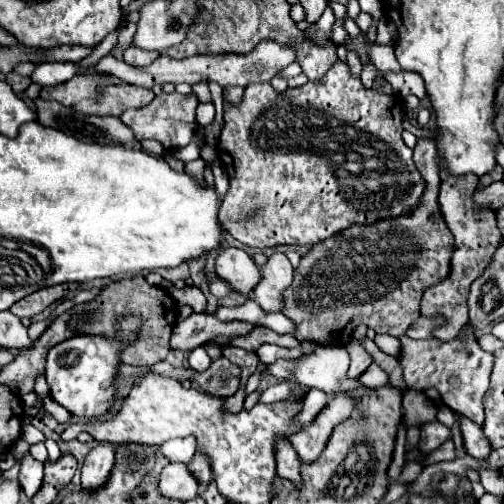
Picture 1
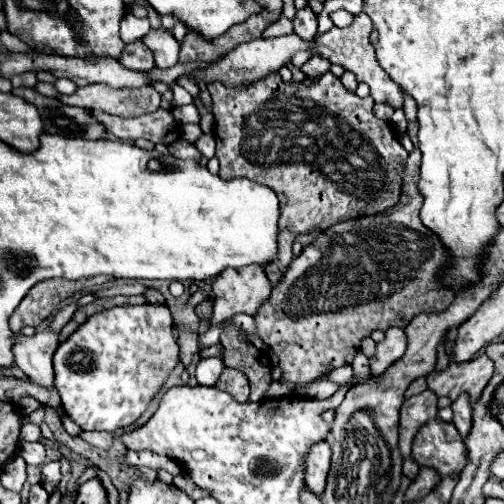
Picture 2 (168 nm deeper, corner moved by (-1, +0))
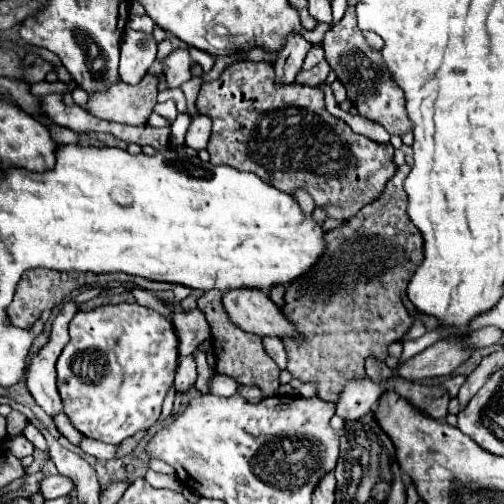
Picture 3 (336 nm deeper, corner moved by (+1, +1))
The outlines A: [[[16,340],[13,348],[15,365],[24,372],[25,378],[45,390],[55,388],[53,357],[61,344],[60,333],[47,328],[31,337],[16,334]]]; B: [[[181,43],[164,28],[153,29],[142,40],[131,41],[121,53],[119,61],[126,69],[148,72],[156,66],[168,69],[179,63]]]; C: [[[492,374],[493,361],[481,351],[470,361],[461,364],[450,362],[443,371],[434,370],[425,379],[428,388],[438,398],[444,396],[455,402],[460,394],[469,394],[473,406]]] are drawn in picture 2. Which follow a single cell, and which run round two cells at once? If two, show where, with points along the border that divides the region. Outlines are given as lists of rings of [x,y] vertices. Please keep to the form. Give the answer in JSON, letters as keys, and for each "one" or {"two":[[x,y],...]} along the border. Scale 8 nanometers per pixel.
{"A":"one","B":{"two":[[140,40],[153,55],[155,65]]},"C":"one"}

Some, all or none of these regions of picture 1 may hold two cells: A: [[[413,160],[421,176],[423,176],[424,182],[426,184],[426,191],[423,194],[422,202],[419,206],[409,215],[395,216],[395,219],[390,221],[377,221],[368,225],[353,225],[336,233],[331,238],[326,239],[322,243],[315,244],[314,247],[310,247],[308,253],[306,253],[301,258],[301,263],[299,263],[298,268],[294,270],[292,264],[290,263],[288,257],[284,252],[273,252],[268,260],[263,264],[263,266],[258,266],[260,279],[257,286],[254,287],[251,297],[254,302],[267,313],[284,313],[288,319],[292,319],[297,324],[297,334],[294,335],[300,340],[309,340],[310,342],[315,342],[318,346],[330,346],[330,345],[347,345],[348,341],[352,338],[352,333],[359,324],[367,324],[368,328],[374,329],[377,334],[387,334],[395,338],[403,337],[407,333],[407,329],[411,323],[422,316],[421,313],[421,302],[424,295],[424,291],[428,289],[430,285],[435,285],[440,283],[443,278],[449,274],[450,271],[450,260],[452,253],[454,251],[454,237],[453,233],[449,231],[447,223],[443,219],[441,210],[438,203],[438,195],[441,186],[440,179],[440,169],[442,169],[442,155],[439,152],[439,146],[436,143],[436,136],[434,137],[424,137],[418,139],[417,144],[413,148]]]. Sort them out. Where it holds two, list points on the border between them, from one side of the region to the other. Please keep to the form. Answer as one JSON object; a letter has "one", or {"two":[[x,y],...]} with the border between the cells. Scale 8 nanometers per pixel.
{"A":{"two":[[294,270],[292,280],[282,295],[284,299],[283,312]]}}

